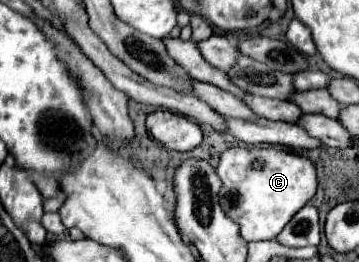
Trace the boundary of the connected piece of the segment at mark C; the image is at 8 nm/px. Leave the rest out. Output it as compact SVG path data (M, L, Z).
M234 147L220 155L218 177L222 179L222 209L240 225L244 241L274 239L284 225L316 193L316 169L306 157L292 155L284 149L242 149Z

